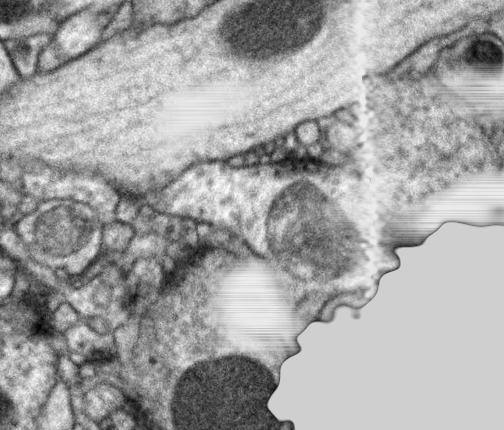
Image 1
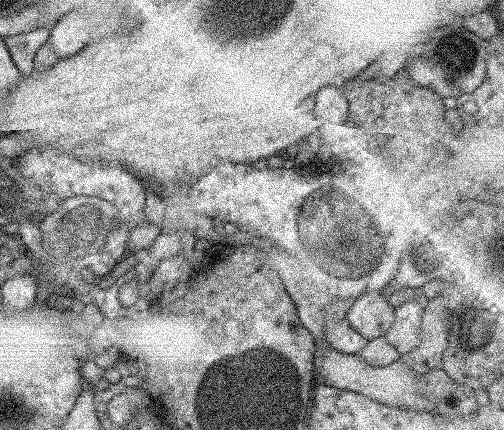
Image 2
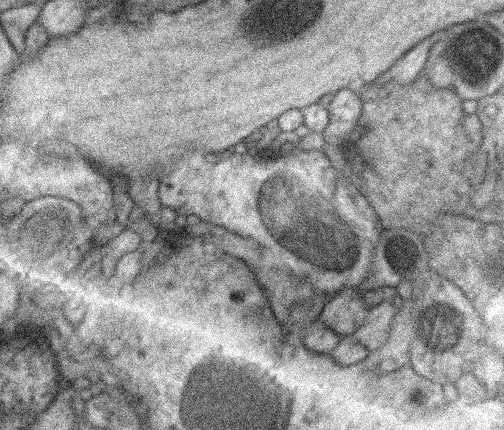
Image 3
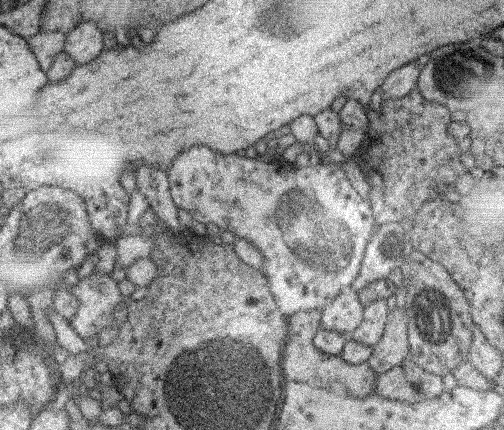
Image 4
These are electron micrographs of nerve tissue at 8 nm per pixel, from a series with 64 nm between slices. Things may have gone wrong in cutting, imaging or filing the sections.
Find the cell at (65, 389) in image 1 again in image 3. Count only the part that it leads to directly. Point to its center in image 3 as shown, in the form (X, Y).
(57, 427)

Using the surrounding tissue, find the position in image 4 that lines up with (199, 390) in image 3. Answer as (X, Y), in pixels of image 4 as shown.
(184, 366)

